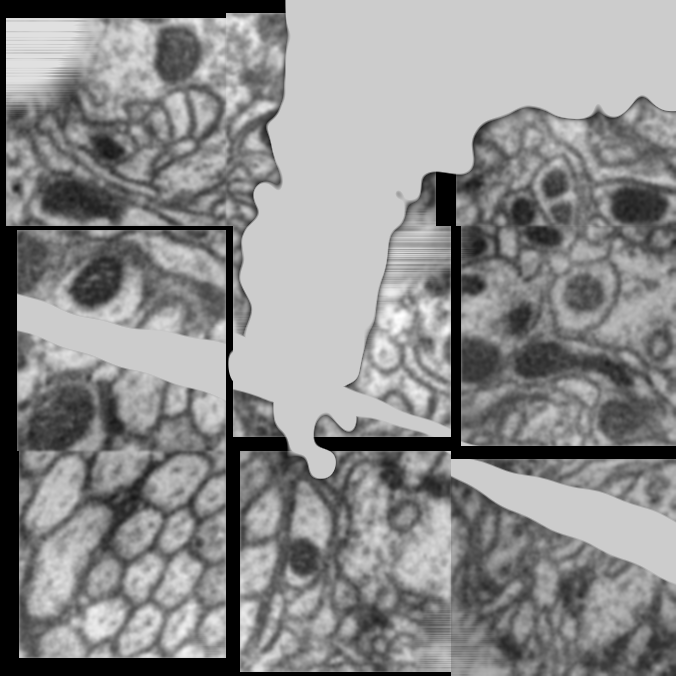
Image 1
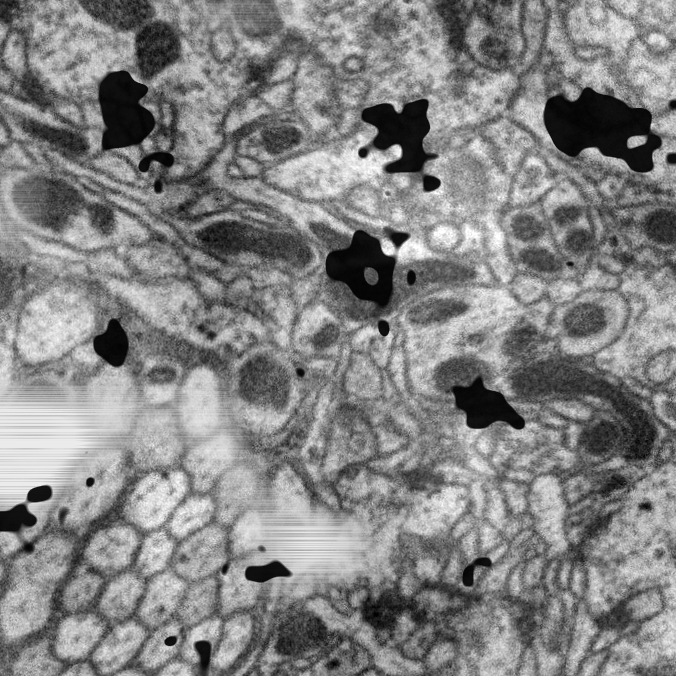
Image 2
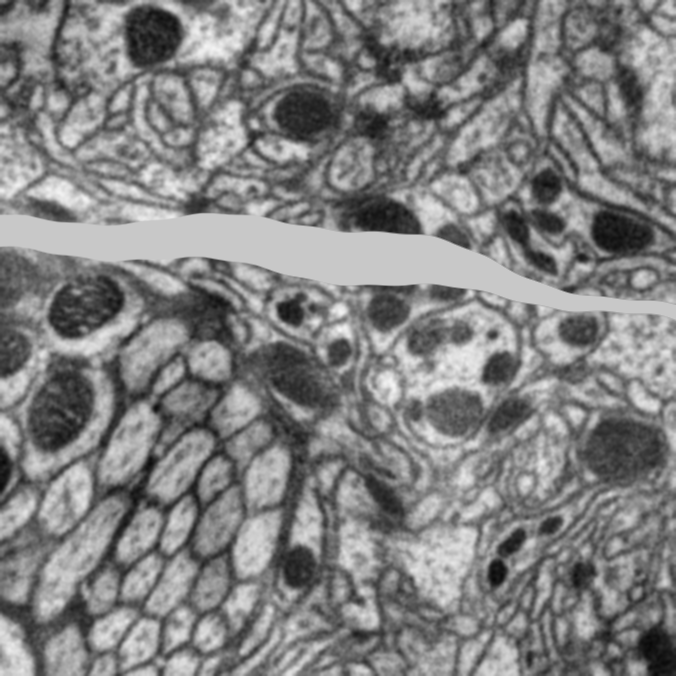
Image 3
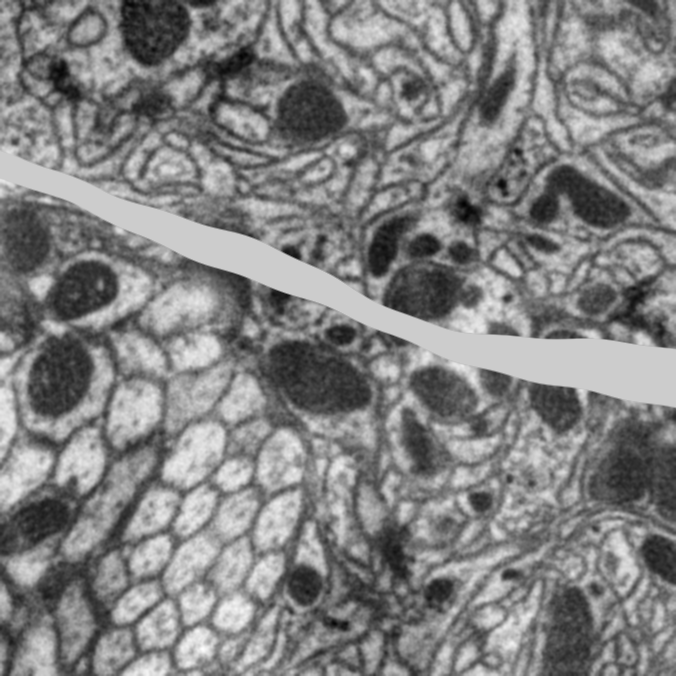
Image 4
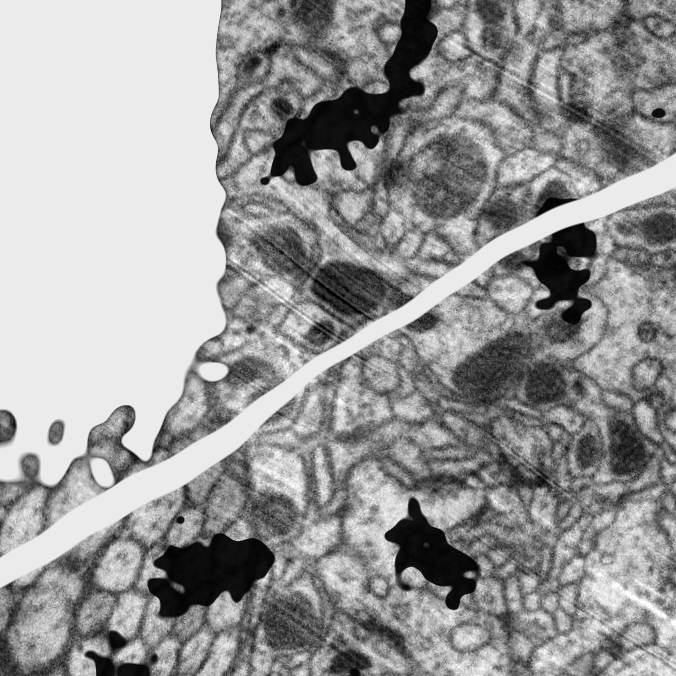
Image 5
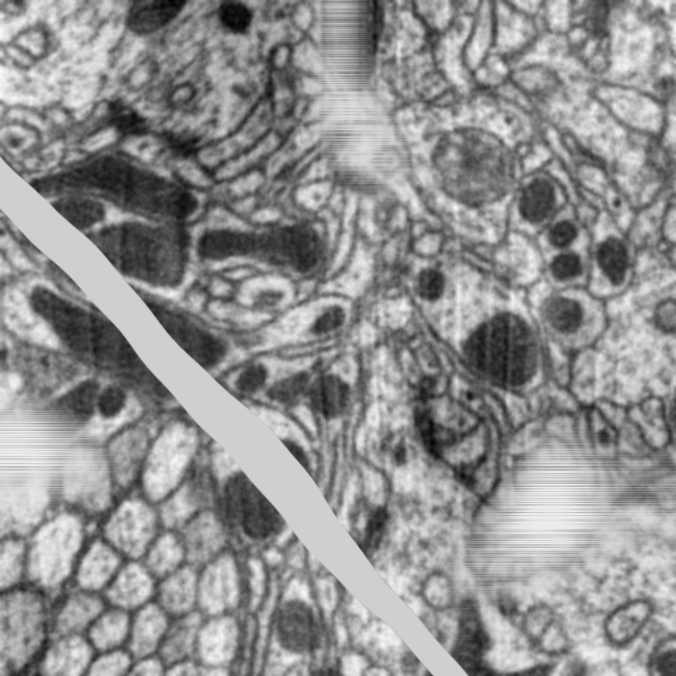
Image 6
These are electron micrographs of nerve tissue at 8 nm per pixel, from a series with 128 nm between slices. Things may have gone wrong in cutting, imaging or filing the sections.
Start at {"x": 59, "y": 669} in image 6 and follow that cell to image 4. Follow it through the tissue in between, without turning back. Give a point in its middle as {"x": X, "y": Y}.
{"x": 143, "y": 596}

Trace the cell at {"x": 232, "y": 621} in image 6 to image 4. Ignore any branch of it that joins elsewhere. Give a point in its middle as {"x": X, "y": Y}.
{"x": 276, "y": 524}

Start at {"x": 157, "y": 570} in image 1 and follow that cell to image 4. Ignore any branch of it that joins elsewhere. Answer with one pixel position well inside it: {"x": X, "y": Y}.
{"x": 149, "y": 559}

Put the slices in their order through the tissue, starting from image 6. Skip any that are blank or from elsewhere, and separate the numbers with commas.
6, 5, 2, 1, 3, 4

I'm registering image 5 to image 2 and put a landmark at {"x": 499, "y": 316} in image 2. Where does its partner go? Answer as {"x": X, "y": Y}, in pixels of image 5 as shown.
{"x": 491, "y": 325}

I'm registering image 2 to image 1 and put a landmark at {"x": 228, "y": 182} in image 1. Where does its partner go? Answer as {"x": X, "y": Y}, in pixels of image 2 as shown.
{"x": 231, "y": 186}

